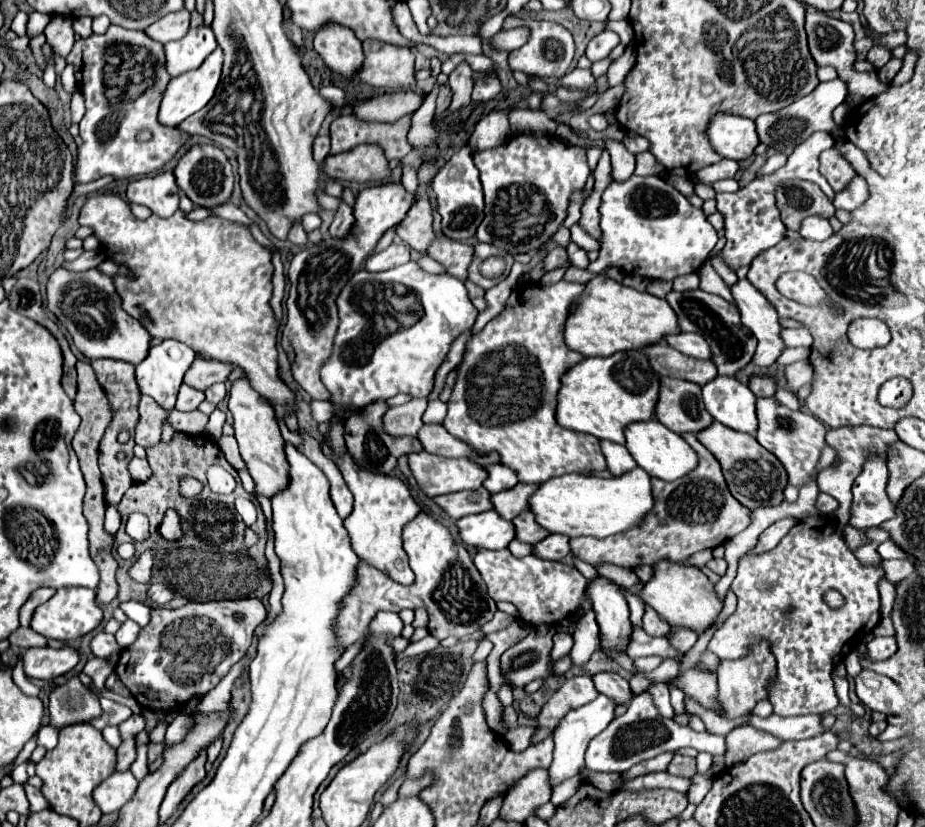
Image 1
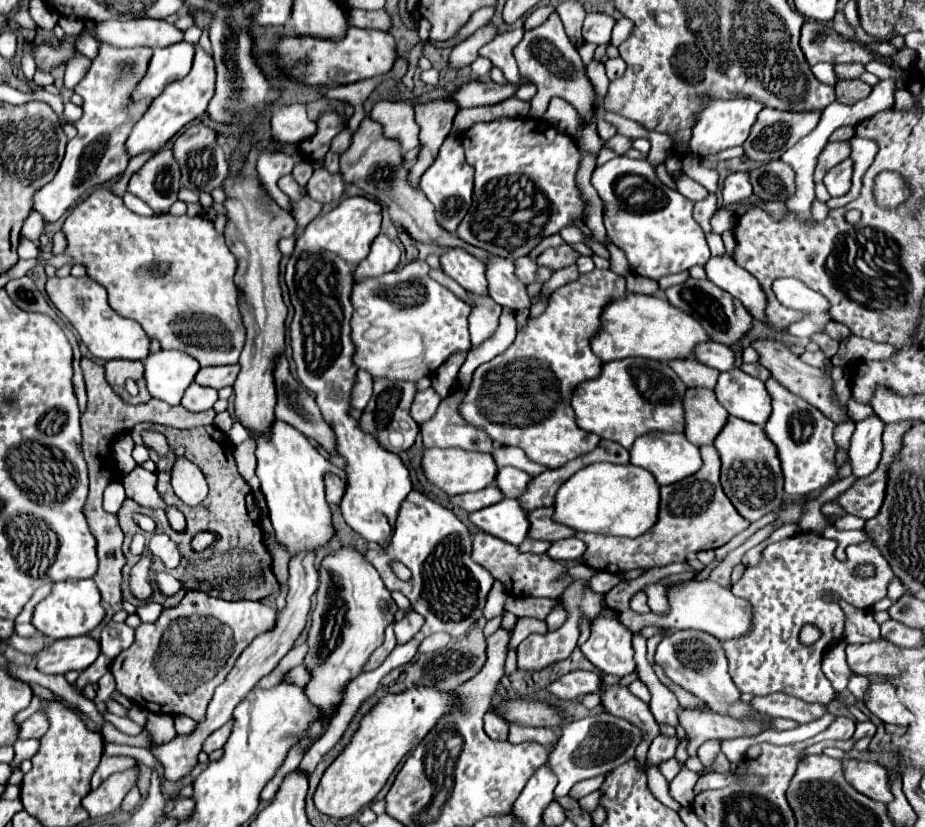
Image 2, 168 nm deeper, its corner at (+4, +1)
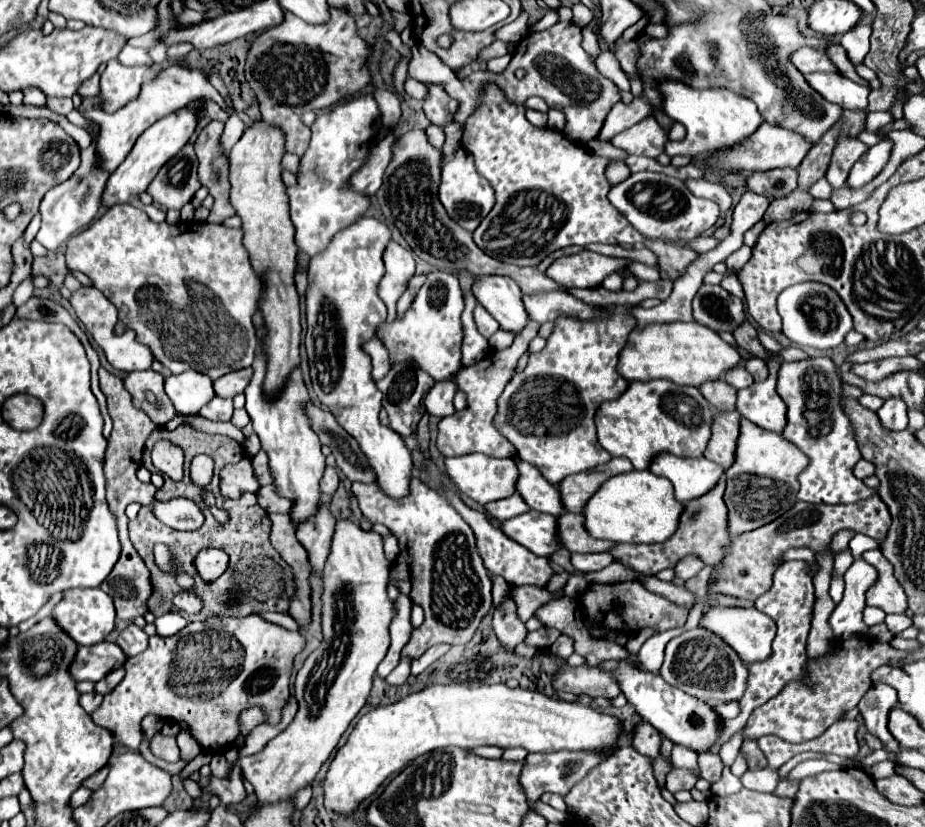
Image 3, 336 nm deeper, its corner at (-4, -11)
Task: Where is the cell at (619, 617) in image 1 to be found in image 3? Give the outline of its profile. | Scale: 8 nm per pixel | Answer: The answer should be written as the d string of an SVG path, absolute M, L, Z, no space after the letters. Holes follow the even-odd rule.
M607 661L607 663L601 663L599 667L615 669L615 677L619 677L619 687L623 695L627 697L627 701L663 737L667 737L669 741L677 745L693 749L695 753L707 753L711 751L711 747L715 747L717 737L721 733L721 719L715 715L711 705L683 693L677 687L667 685L661 675L637 669L633 663L625 661L625 665L621 665L621 661Z

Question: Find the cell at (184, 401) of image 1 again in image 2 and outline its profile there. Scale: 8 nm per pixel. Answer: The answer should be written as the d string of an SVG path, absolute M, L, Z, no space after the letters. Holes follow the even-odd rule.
M191 383L181 399L181 405L189 411L207 411L217 401L217 391L211 387L201 387L197 383Z

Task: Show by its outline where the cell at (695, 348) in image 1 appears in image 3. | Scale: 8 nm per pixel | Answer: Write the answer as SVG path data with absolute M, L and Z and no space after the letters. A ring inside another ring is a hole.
M743 365L727 371L727 373L723 375L723 379L725 379L729 385L733 385L735 389L743 389L743 387L753 385L753 377L747 373L747 369L745 369Z

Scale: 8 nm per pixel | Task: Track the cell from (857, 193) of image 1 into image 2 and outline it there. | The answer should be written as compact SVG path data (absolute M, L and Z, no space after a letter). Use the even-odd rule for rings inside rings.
M851 159L839 163L835 169L831 169L831 173L825 175L823 179L827 191L831 193L831 197L841 197L845 193L849 193L851 189Z

